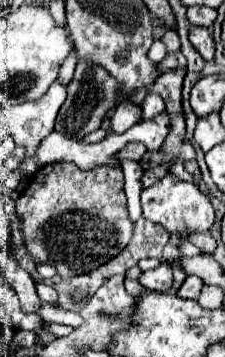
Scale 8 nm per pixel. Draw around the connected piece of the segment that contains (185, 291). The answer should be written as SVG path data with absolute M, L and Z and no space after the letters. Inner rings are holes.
M186 277L186 281L178 289L178 295L182 299L198 299L202 287L204 287L204 283L200 281L200 277Z

